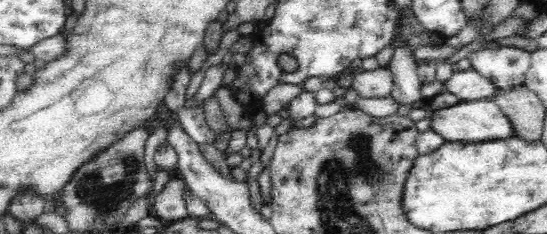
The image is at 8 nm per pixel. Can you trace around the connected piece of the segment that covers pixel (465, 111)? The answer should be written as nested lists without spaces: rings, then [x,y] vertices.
[[[491,99],[461,102],[451,107],[429,113],[432,130],[449,142],[490,142],[518,138],[517,126]]]

